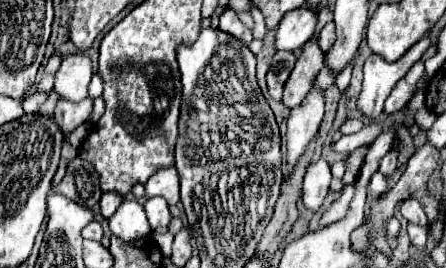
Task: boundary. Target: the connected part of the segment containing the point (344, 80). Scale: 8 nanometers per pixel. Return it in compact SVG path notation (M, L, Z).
M359 48L358 51L356 52L356 55L352 62L348 66L346 66L336 77L335 83L341 93L345 92L348 89L348 86L350 85L354 63L359 57L360 51L361 48Z

